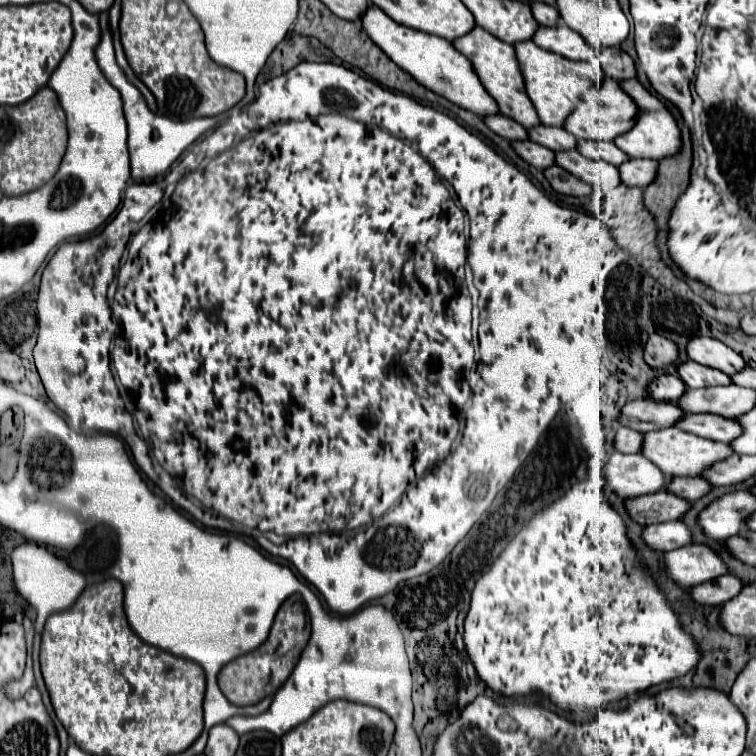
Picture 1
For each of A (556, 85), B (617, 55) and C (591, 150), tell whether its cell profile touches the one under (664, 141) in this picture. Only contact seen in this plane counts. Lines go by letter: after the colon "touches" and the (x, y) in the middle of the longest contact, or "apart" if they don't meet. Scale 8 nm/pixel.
A: apart
B: touches (627, 79)
C: touches (621, 149)

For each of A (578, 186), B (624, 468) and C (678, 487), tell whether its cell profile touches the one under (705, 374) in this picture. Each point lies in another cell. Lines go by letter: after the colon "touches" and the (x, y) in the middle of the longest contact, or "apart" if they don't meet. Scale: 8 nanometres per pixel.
A: apart
B: apart
C: apart

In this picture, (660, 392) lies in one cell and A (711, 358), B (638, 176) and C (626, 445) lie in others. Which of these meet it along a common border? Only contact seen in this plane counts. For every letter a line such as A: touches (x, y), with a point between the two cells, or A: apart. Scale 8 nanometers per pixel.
A: apart
B: apart
C: apart

